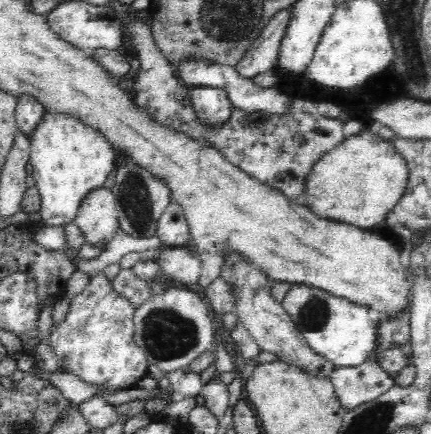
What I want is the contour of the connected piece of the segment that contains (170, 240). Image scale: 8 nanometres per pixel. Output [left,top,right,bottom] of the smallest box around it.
[155,199,190,247]

